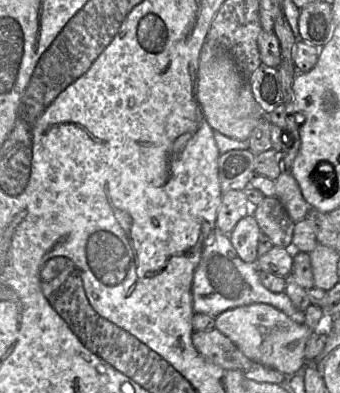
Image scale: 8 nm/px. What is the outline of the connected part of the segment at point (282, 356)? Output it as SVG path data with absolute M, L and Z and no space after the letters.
M254 303L226 310L215 317L214 327L227 336L247 358L288 377L302 372L308 365L304 350L314 330L305 323L295 322L272 305Z

